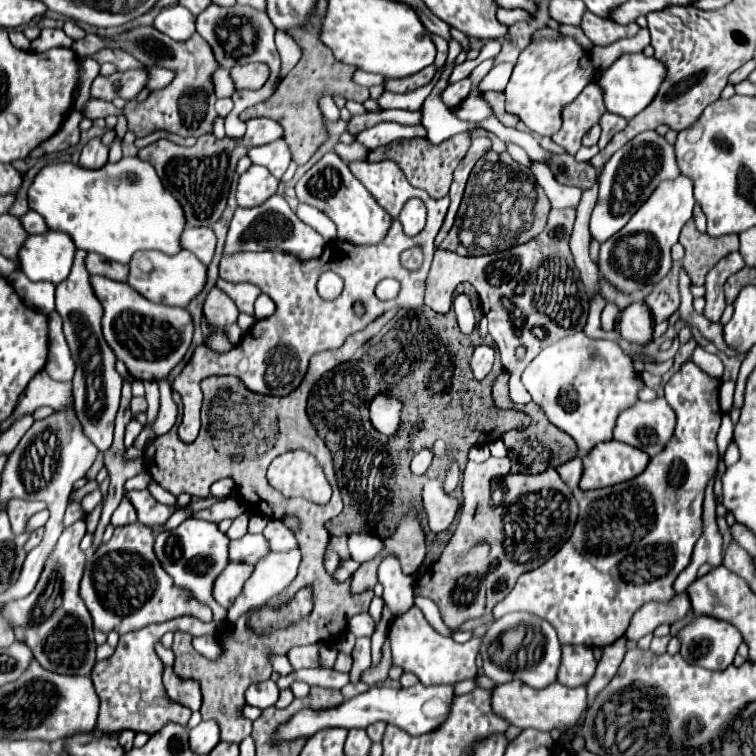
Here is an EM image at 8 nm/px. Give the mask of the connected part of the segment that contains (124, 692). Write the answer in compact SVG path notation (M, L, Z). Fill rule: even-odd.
M176 617L166 623L158 625L148 625L144 629L120 635L116 653L106 659L98 661L94 667L94 673L90 675L96 687L96 693L100 697L100 715L98 715L98 725L94 733L106 733L106 735L120 735L120 731L134 731L134 733L148 733L154 735L168 723L178 723L184 725L188 723L192 711L188 707L182 707L174 701L168 699L164 685L162 685L162 661L158 659L154 651L154 643L162 639L166 631L184 631L190 635L212 635L216 637L220 629L224 627L226 621L210 621L202 623L194 617Z

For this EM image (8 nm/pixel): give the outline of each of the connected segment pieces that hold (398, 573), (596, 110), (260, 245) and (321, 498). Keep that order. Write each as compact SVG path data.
M388 555L380 565L380 583L384 585L384 599L394 613L394 617L400 617L410 607L414 607L414 577L404 575L400 569L400 563L394 555Z
M594 83L586 85L586 89L576 97L576 101L566 107L566 113L562 115L564 123L560 131L552 137L552 141L558 143L568 155L576 155L582 147L582 137L590 127L600 121L604 113L606 107L602 105L602 95L598 93L598 87Z
M272 195L270 201L264 201L258 207L250 207L250 209L238 207L234 211L234 217L228 227L226 243L224 243L224 255L232 255L236 251L240 253L240 251L280 249L284 253L292 253L302 259L310 259L310 257L318 257L324 247L326 247L326 241L322 239L322 235L318 231L314 231L312 227L308 227L306 223L302 223L296 217L296 213L288 207L288 203L282 195Z
M290 451L270 465L270 485L284 497L302 497L318 505L330 501L332 489L322 467L306 451Z

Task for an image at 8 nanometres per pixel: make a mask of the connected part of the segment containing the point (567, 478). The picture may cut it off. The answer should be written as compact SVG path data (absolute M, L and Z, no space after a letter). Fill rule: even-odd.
M574 457L574 459L558 465L556 471L558 471L558 475L562 477L562 481L564 481L568 487L574 489L574 487L578 487L578 481L580 481L580 477L582 477L582 459L580 459L580 457Z

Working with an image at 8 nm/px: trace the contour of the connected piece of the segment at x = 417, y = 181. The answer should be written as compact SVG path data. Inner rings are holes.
M460 133L460 135L454 135L446 141L442 141L440 145L434 145L428 139L400 139L390 145L384 145L384 149L388 151L386 157L394 159L400 165L400 169L404 171L404 175L412 187L424 189L432 199L440 199L440 197L448 195L448 189L452 183L452 173L458 167L458 163L464 159L470 143L472 143L470 133Z

